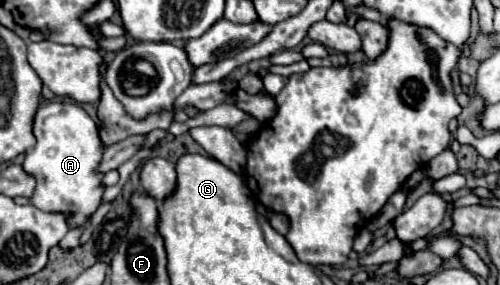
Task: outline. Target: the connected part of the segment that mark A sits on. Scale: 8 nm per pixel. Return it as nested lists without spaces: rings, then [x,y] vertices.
[[[41,96],[39,108],[33,116],[33,136],[37,138],[37,144],[25,154],[25,160],[23,160],[25,172],[37,178],[37,190],[31,202],[45,212],[71,212],[73,216],[69,224],[79,226],[81,222],[85,222],[89,214],[93,214],[99,208],[101,194],[105,190],[101,186],[103,174],[97,174],[97,164],[101,160],[101,144],[99,144],[95,120],[77,102],[55,102]]]

